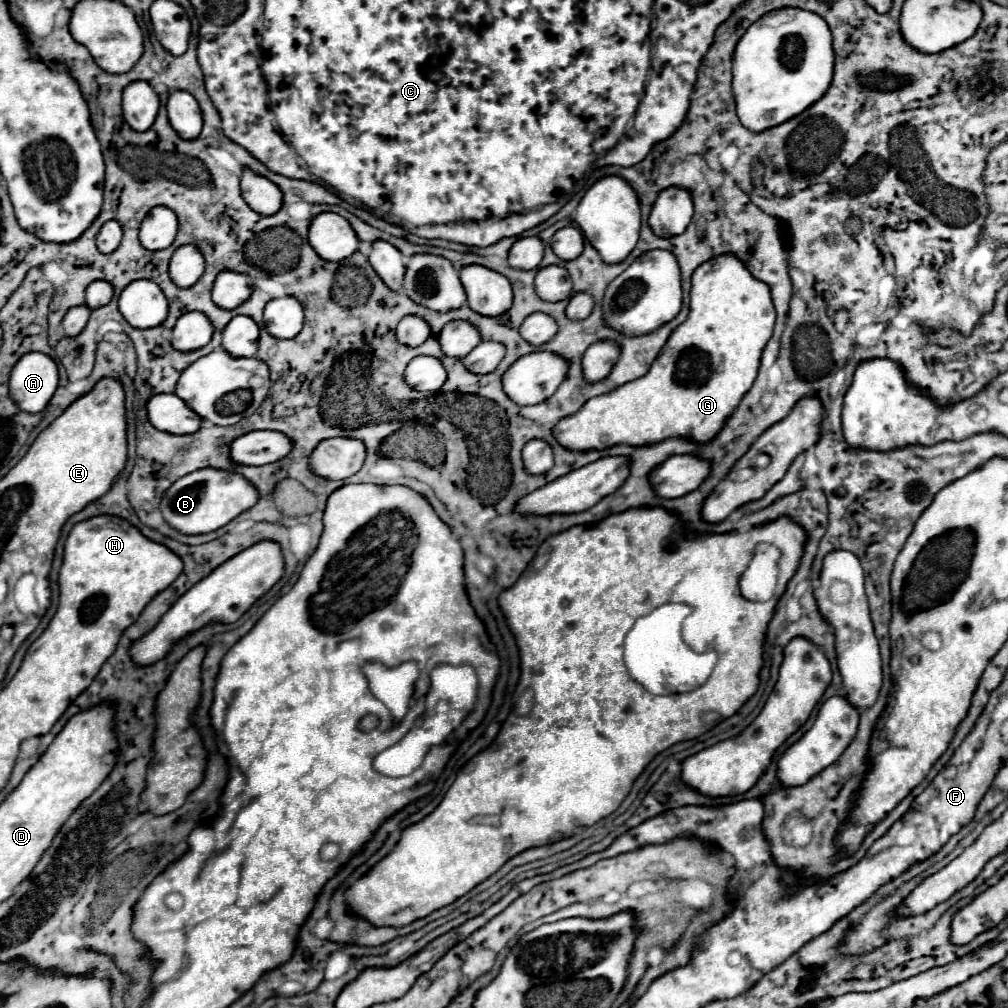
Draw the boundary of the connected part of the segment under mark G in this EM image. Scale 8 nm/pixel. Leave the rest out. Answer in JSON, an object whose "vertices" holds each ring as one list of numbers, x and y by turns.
{"vertices":[[722,255,720,259,702,263,692,275,690,315,680,327,672,331,668,343,664,345,664,351,656,357,656,363,652,363,648,375,644,375,644,379,636,379,632,383,626,383,624,387,618,387,616,391,612,391,612,395,592,397,576,415,564,417,552,427,554,439,564,449,578,453,592,449,602,451,620,443,642,447,660,443,670,437,682,437,698,445,712,441,720,433,724,421,732,415,744,393,752,387,760,367,762,351,772,337,774,319,776,311,772,307,768,287,764,287,764,283,760,283,758,279,752,279,740,259,736,259,734,255]]}

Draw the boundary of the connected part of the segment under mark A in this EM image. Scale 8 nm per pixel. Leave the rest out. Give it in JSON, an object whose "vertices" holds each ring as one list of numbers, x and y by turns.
{"vertices":[[44,353,24,355,10,375,10,399,24,413,40,413,58,387,58,367]]}

